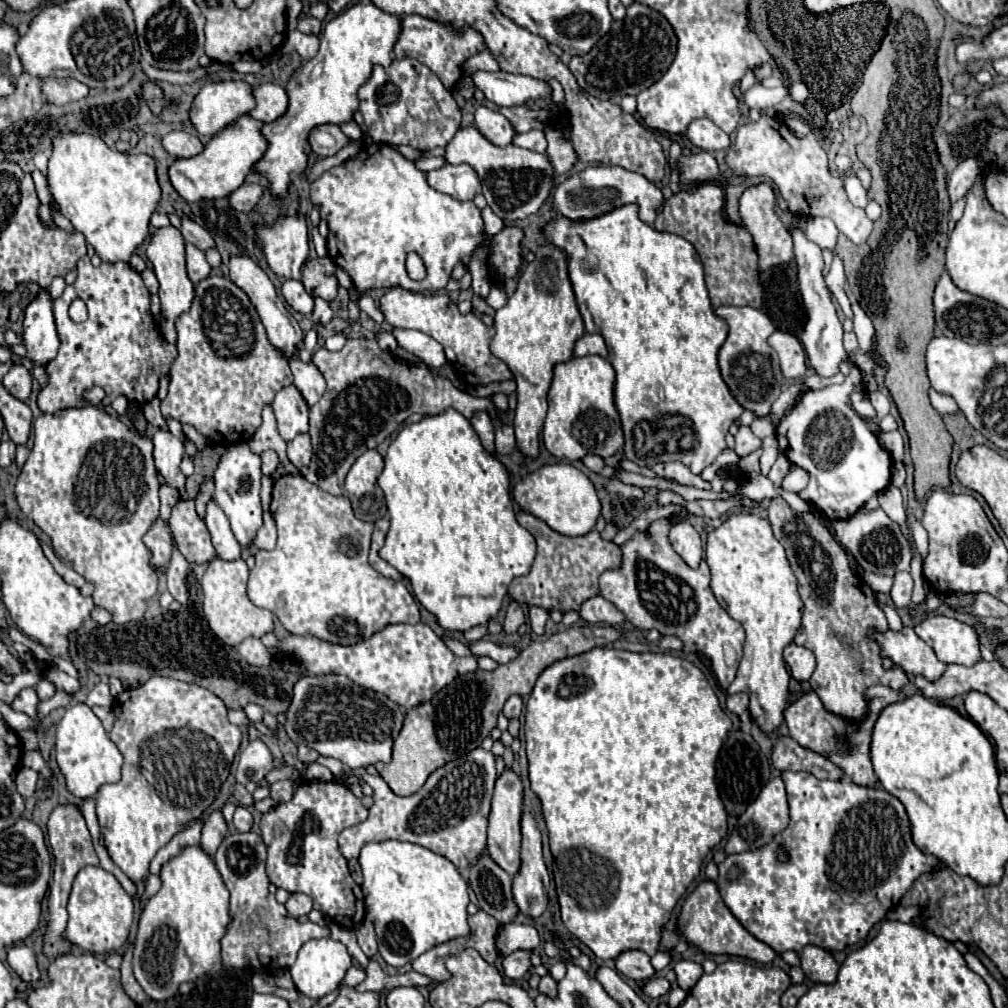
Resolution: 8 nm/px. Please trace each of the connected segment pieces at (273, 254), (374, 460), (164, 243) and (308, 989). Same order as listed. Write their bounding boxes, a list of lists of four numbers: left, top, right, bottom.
[[257,216,309,280],[345,450,387,522],[147,226,193,342],[291,938,353,1000]]

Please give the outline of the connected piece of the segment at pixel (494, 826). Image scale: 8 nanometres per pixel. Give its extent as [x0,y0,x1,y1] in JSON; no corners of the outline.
[487,768,523,876]

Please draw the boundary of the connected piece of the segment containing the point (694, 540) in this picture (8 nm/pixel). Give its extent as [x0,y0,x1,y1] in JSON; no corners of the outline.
[669,520,703,568]

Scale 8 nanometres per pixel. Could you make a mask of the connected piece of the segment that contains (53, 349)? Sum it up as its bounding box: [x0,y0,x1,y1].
[23,288,59,366]

